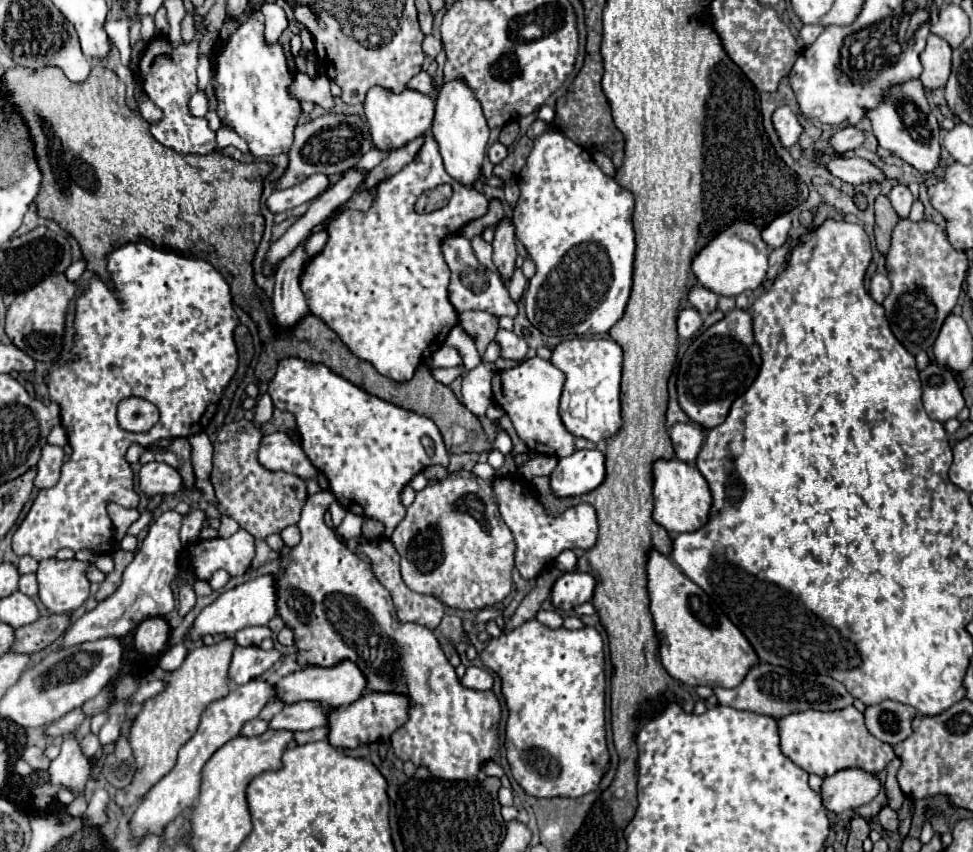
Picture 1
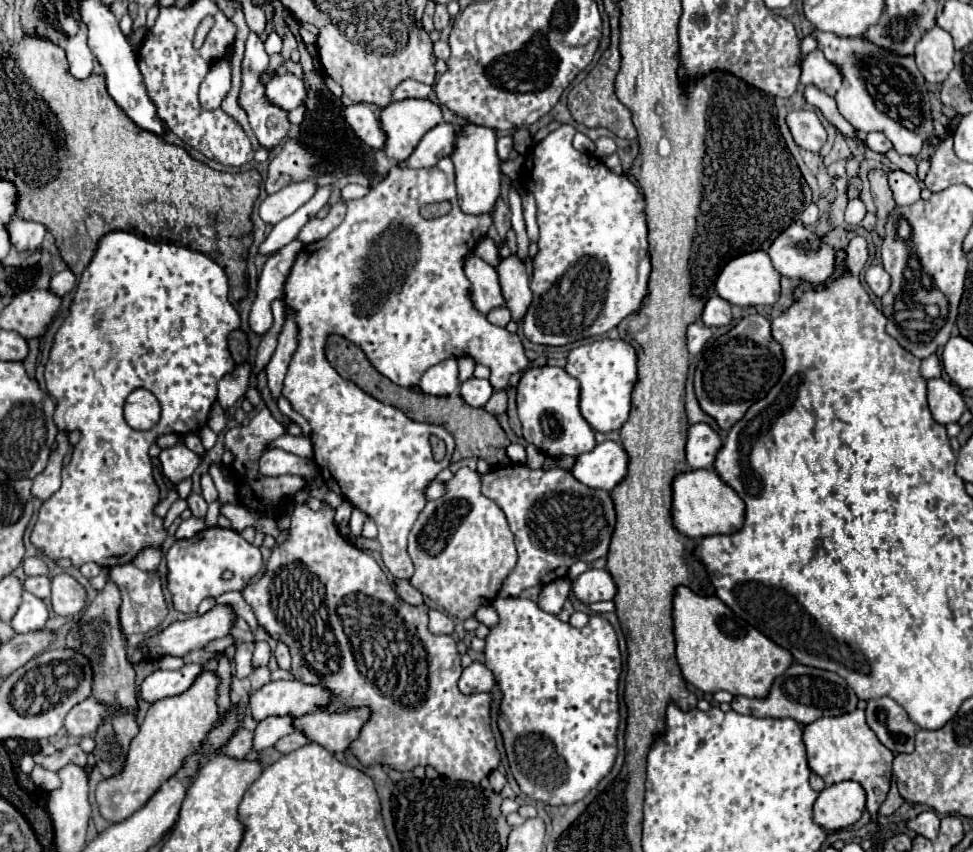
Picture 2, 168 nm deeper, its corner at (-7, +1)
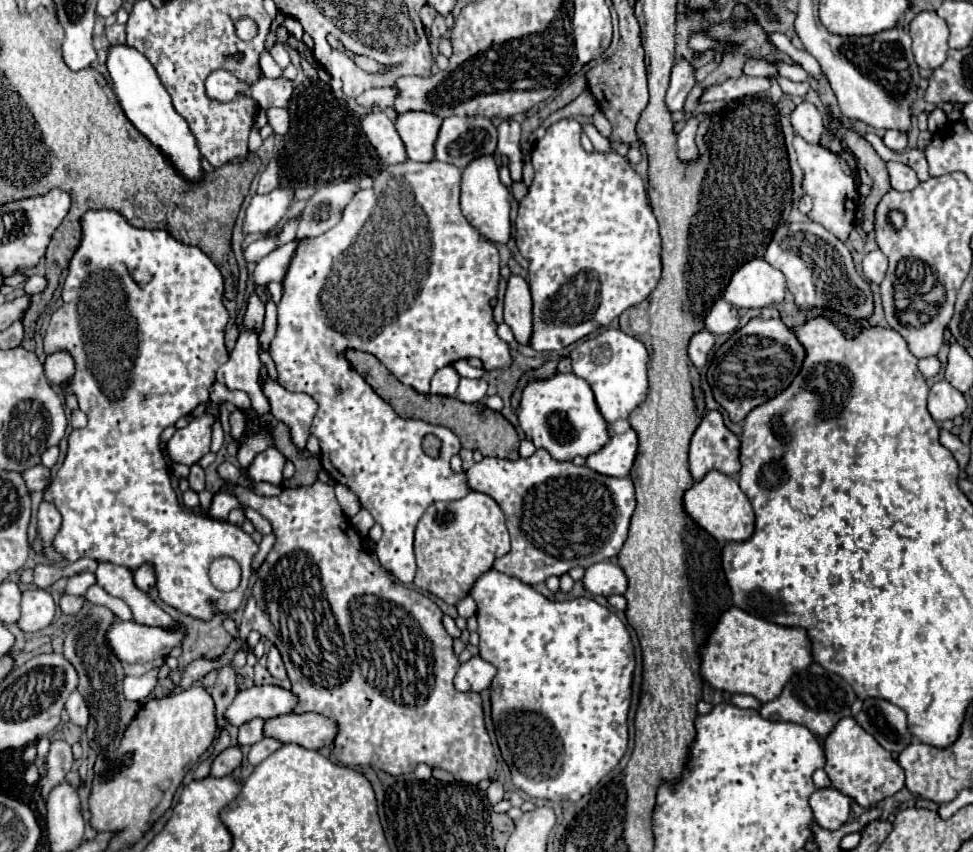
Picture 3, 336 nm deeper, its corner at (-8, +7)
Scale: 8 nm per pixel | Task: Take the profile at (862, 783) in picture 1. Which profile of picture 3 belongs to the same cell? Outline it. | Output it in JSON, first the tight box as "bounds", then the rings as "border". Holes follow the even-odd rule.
{"bounds":[811,788,853,830],"border":[[[821,788],[811,796],[813,818],[825,830],[841,828],[851,814],[851,804],[853,800],[835,788]]]}

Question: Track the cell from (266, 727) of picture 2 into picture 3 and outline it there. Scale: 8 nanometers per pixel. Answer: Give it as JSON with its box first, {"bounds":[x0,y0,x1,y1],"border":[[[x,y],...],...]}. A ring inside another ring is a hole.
{"bounds":[237,720,265,746],"border":[[[251,720],[251,722],[245,722],[243,726],[239,726],[237,744],[239,746],[253,746],[255,742],[263,740],[263,724],[265,724],[265,720]]]}

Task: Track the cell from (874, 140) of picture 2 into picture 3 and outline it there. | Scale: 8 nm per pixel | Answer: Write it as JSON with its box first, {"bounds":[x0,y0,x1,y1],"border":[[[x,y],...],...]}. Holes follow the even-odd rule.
{"bounds":[883,130,907,152],"border":[[[887,130],[887,134],[883,136],[883,142],[889,150],[895,150],[895,152],[903,152],[905,146],[907,146],[907,132],[901,132],[901,130]]]}

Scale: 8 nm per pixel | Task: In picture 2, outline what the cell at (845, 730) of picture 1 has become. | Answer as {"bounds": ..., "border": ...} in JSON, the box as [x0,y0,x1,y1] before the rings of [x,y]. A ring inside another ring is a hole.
{"bounds":[802,708,894,822],"border":[[[856,708],[854,712],[836,718],[818,718],[816,722],[804,726],[802,740],[810,770],[816,772],[826,782],[826,786],[842,780],[860,782],[866,790],[866,810],[870,812],[872,822],[878,822],[878,810],[890,788],[894,754],[876,738],[876,734],[872,734],[870,726],[866,724],[864,710]]]}

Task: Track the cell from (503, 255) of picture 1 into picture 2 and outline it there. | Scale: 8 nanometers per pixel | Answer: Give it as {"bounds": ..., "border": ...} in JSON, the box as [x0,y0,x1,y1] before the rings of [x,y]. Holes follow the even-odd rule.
{"bounds":[496,254,532,322],"border":[[[510,254],[508,258],[500,260],[496,270],[500,276],[504,300],[508,302],[506,308],[510,308],[512,320],[520,322],[522,316],[526,314],[526,308],[532,302],[532,292],[528,288],[528,274],[524,262],[516,254]]]}

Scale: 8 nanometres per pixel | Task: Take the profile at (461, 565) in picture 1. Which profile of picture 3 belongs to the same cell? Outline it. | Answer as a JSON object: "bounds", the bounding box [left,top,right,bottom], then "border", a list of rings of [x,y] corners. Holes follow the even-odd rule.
{"bounds":[415,492,509,604],"border":[[[469,492],[455,502],[433,502],[415,530],[415,586],[447,604],[457,604],[469,594],[473,582],[493,566],[493,560],[505,556],[505,552],[509,552],[509,532],[505,516],[491,496]]]}

